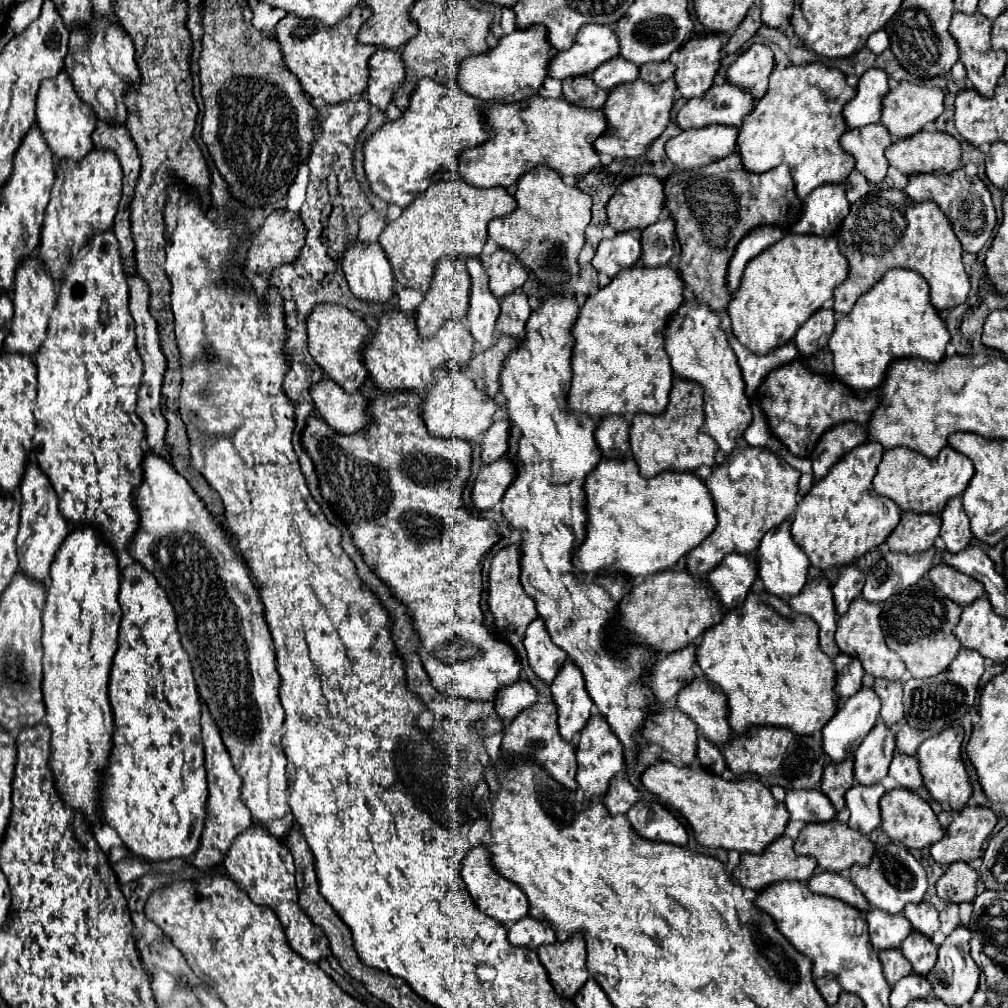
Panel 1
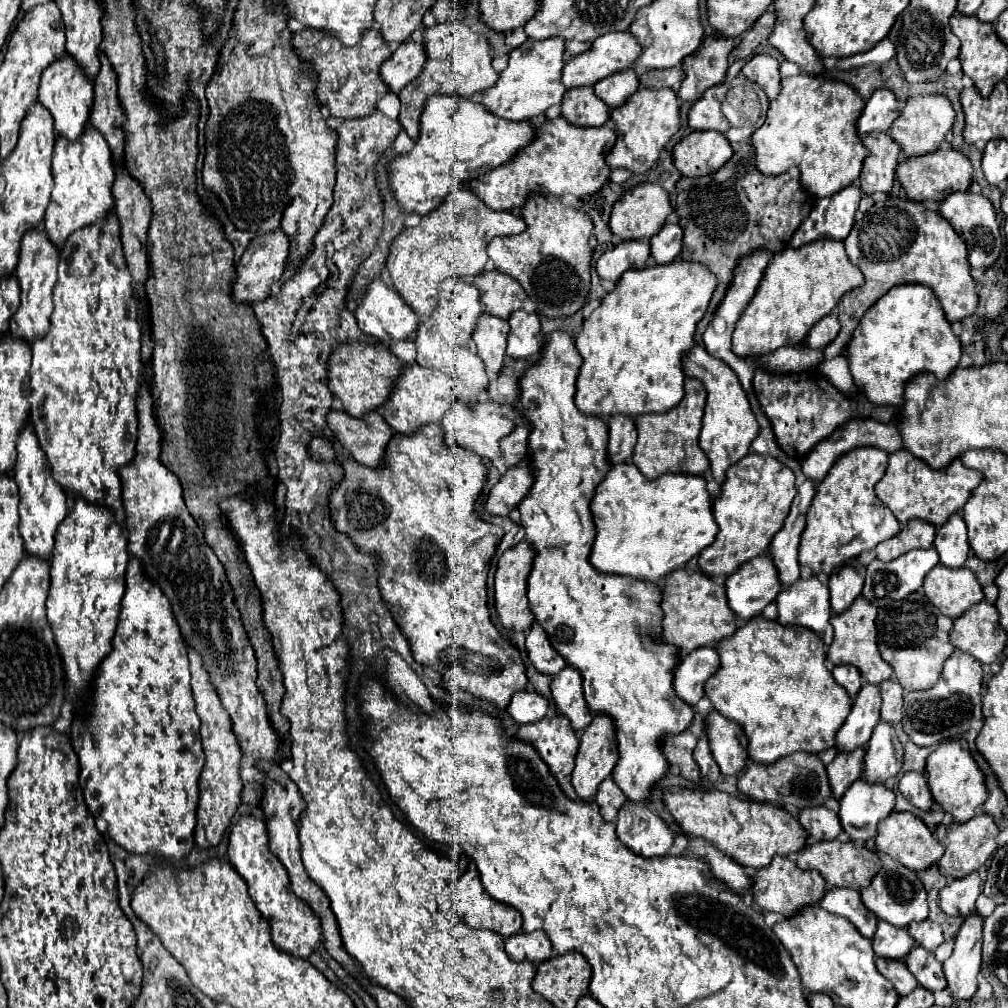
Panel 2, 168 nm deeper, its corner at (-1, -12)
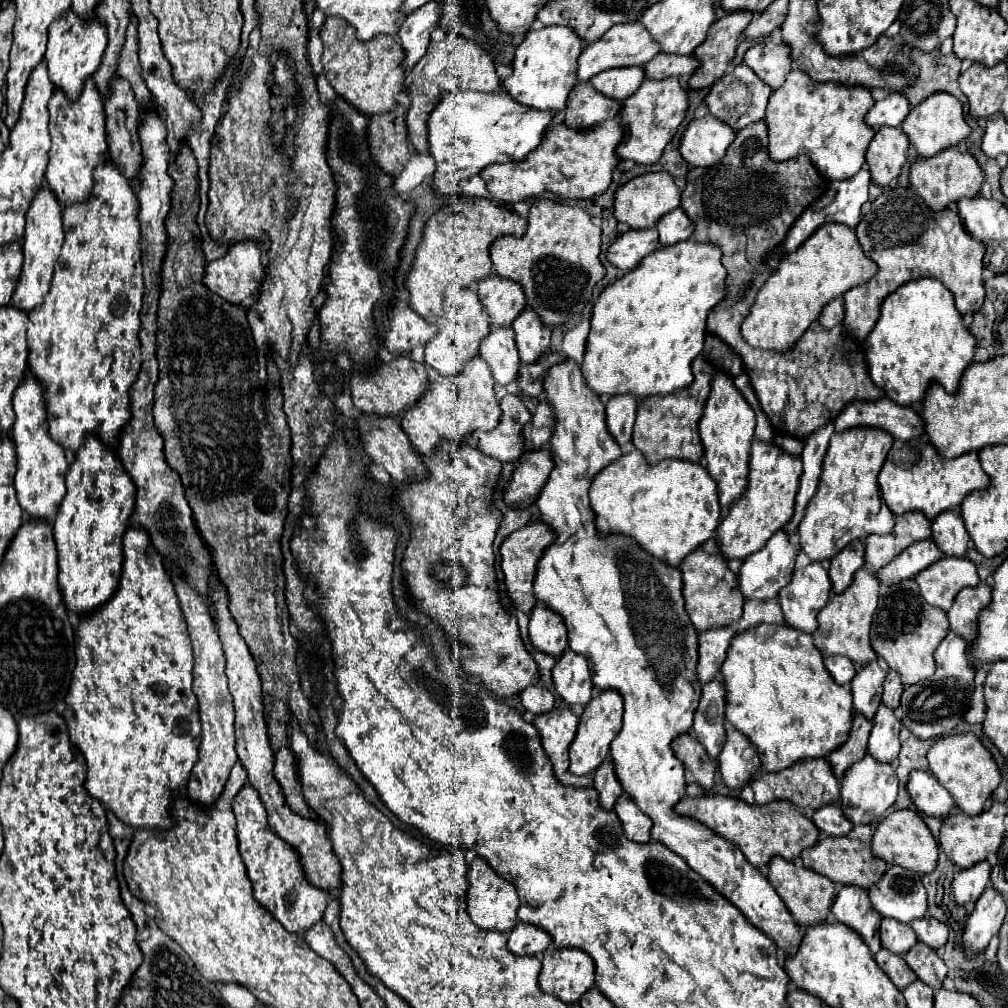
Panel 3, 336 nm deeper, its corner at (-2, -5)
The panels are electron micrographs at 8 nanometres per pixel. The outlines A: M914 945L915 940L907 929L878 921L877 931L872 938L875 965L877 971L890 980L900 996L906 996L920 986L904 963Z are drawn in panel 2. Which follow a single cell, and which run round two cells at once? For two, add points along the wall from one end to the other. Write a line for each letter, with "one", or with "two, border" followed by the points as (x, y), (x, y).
A: two, border (876, 957), (880, 956), (903, 961)

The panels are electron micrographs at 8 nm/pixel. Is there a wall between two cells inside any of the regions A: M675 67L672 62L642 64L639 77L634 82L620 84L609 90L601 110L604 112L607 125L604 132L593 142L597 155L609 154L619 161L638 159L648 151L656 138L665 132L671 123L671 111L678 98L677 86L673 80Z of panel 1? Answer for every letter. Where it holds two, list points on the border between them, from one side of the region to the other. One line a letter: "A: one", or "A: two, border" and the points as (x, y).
A: two, border (639, 77), (650, 83), (659, 83), (670, 77), (672, 78)

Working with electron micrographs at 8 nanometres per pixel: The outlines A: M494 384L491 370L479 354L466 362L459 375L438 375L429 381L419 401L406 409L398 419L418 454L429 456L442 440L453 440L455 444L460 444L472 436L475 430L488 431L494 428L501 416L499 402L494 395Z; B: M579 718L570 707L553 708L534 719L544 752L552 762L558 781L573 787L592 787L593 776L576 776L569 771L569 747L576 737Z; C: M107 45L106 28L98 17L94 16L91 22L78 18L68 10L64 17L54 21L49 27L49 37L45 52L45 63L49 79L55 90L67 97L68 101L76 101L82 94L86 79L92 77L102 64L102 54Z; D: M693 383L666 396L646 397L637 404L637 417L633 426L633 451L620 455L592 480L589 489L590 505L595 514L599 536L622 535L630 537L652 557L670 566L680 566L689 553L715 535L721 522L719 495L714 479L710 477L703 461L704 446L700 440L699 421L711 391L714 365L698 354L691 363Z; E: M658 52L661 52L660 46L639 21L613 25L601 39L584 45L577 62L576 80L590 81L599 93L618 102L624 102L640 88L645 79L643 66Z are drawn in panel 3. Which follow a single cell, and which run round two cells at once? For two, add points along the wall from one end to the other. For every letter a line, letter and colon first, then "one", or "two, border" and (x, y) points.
A: one
B: one
C: one
D: two, border (636, 449), (641, 452), (650, 464), (668, 457), (682, 458), (701, 463)
E: two, border (642, 66), (615, 66), (598, 72), (590, 80)

